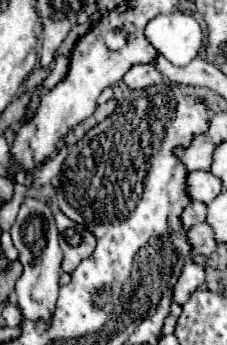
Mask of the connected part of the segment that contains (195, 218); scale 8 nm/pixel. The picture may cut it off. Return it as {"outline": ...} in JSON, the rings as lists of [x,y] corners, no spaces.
{"outline":[[[192,202],[184,212],[182,212],[182,224],[184,228],[192,228],[194,224],[200,224],[206,220],[206,204]]]}

